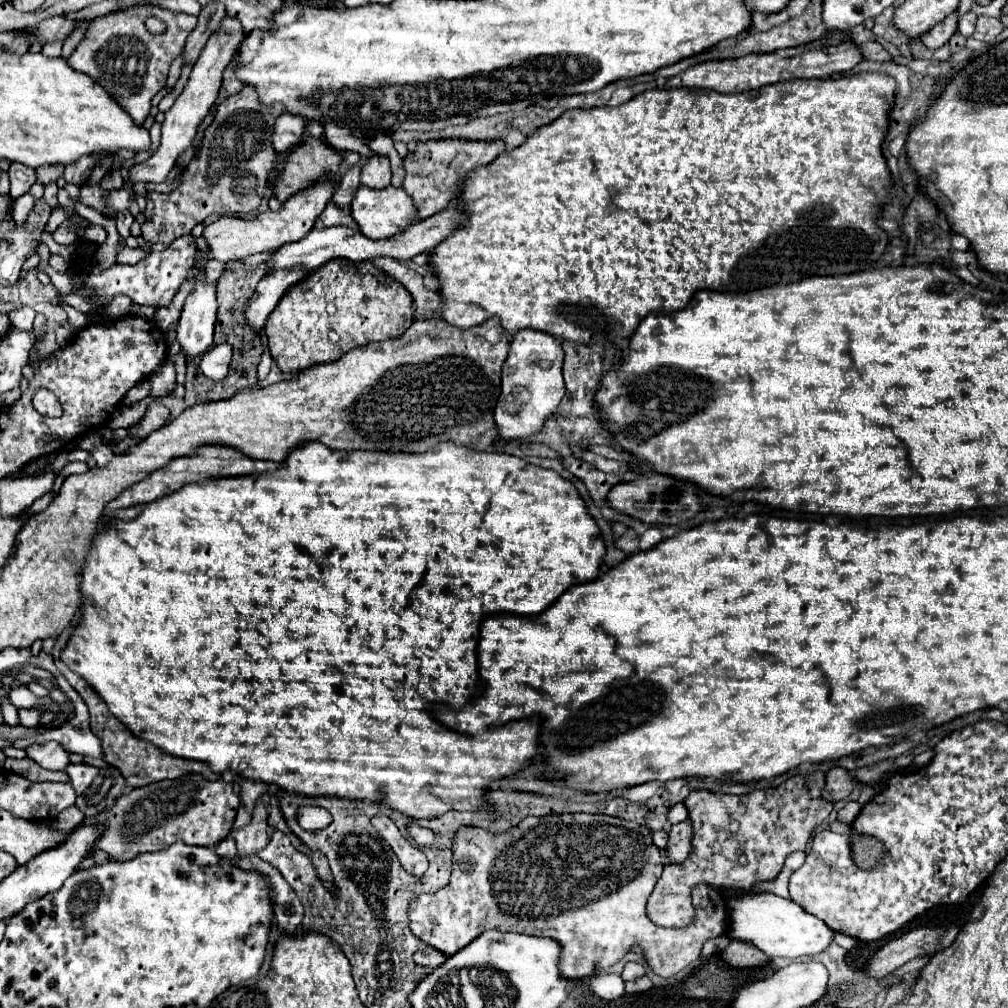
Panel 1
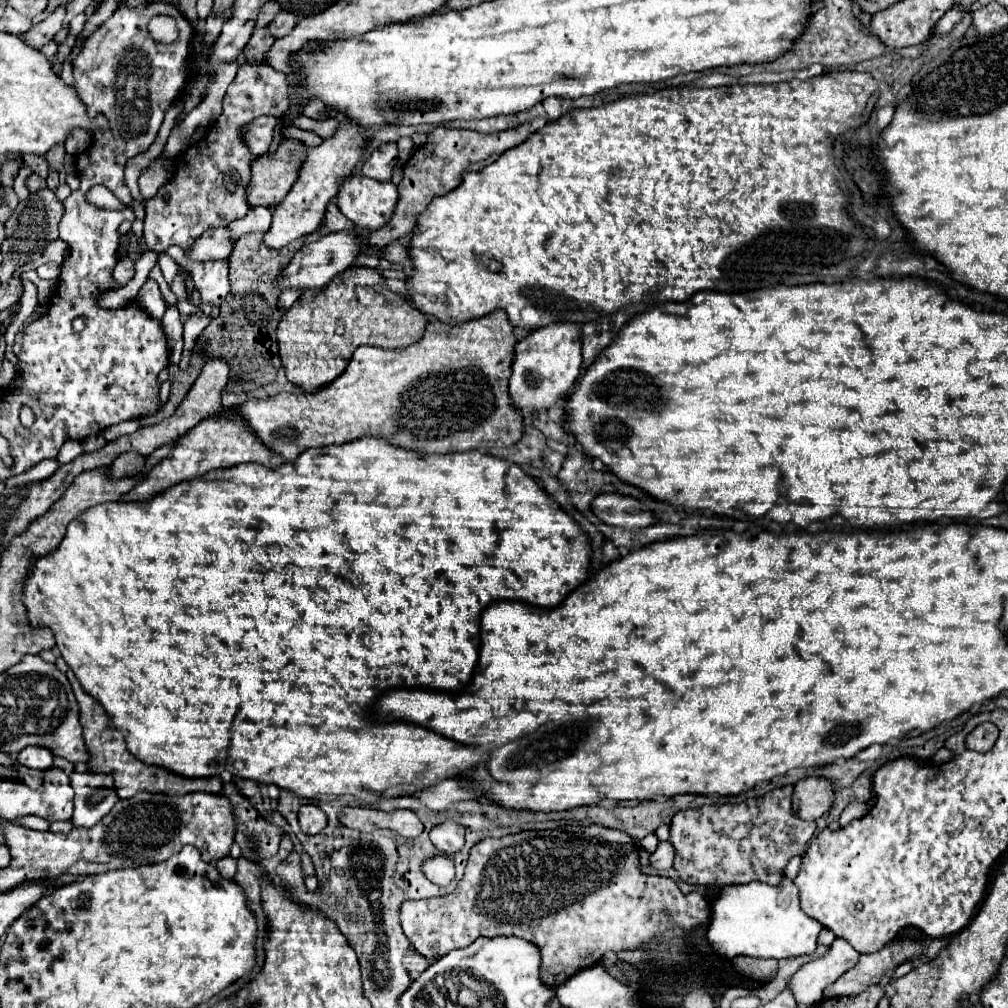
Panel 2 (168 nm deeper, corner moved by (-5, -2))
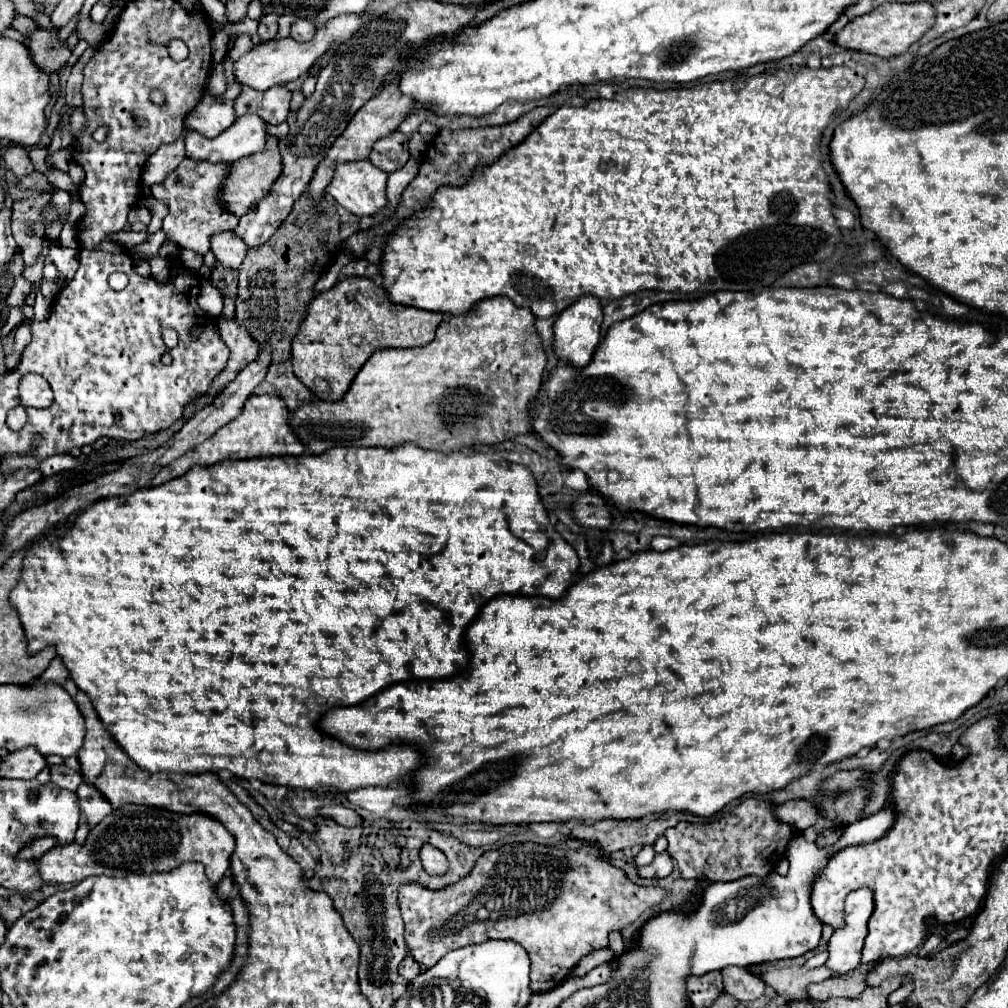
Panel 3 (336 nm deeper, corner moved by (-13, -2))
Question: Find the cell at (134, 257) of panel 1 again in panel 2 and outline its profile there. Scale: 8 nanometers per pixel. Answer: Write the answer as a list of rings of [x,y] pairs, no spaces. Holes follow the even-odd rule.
[[[122,258],[122,260],[116,264],[116,268],[112,270],[112,274],[114,274],[114,280],[116,280],[120,286],[126,286],[128,280],[134,276],[134,264],[132,264],[132,260],[130,260],[130,258]]]

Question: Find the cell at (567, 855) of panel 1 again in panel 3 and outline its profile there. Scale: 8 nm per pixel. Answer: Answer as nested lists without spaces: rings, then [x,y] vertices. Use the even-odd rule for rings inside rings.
[[[564,840],[556,846],[540,846],[540,844],[534,844],[534,842],[524,842],[524,844],[504,844],[500,846],[498,850],[492,850],[492,852],[486,852],[478,862],[476,866],[472,868],[472,872],[468,876],[464,876],[460,882],[452,884],[452,886],[446,886],[446,888],[440,888],[440,890],[428,890],[424,888],[422,884],[416,884],[416,882],[406,882],[406,884],[400,884],[398,888],[398,904],[400,904],[400,912],[402,912],[402,920],[404,920],[404,938],[406,938],[406,946],[408,946],[408,952],[410,956],[424,968],[432,968],[446,952],[450,950],[456,950],[456,948],[462,948],[462,946],[468,946],[468,944],[482,944],[482,942],[488,942],[488,940],[512,940],[512,942],[518,942],[520,946],[524,946],[524,950],[528,952],[530,956],[530,980],[532,980],[532,992],[548,992],[548,990],[554,990],[556,986],[560,986],[570,970],[590,952],[594,950],[600,950],[600,948],[606,948],[606,936],[612,932],[612,930],[622,930],[624,926],[632,924],[638,914],[642,914],[644,910],[652,908],[654,904],[660,904],[662,898],[666,896],[666,890],[658,888],[658,886],[636,886],[632,884],[626,874],[606,862],[602,862],[598,858],[598,848],[588,844],[588,842],[580,842],[580,840]]]

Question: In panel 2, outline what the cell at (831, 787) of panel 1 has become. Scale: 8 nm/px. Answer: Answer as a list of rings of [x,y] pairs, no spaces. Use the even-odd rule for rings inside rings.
[[[808,776],[800,780],[794,786],[794,790],[796,790],[796,794],[792,796],[794,812],[802,820],[818,820],[832,808],[836,800],[834,782],[822,776]]]

